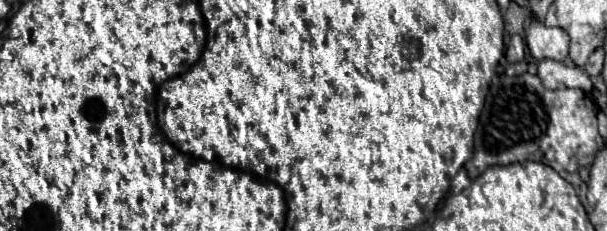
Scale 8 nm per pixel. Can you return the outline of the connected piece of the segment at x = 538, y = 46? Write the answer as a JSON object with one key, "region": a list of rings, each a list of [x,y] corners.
{"region":[[[530,21],[526,27],[526,45],[534,59],[556,59],[568,57],[568,35],[560,27],[546,27],[542,21]]]}

